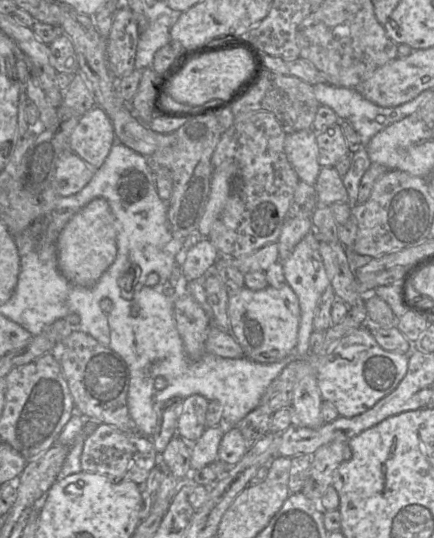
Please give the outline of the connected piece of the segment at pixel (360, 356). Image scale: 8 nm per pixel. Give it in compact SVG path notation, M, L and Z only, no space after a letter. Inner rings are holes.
M364 325L342 337L334 350L325 357L325 364L319 366L316 381L323 401L332 403L340 417L352 418L373 407L380 399L391 393L408 369L408 354L386 351L379 346L369 327Z

